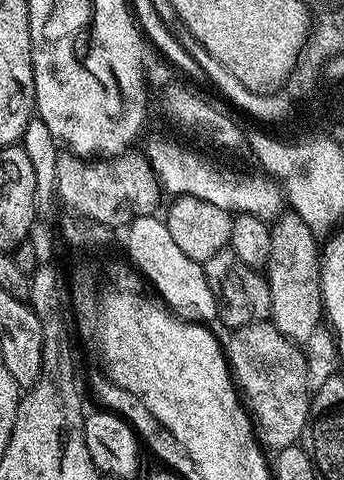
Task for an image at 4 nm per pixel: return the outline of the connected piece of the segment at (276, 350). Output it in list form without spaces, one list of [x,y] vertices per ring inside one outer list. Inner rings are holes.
[[[271,320],[254,321],[231,330],[226,341],[228,372],[250,414],[256,440],[275,451],[297,444],[304,436],[308,418],[308,354],[290,340]]]

